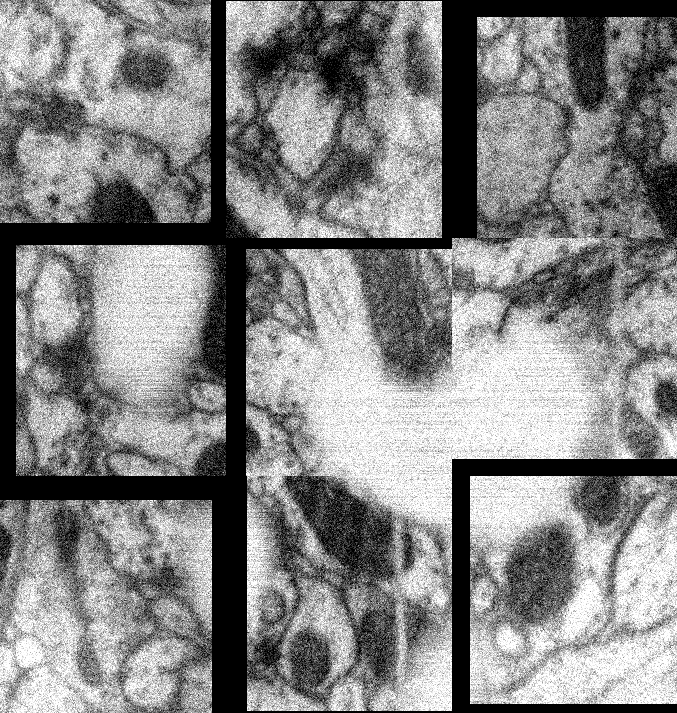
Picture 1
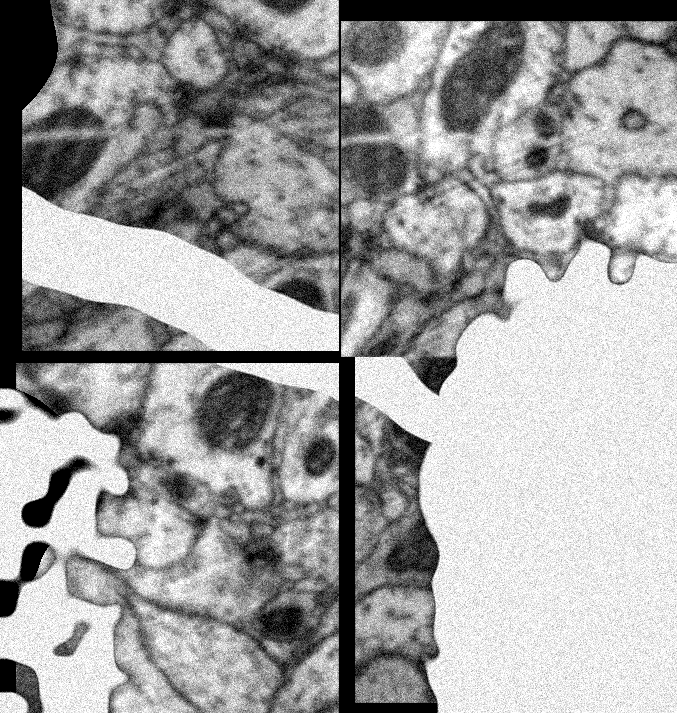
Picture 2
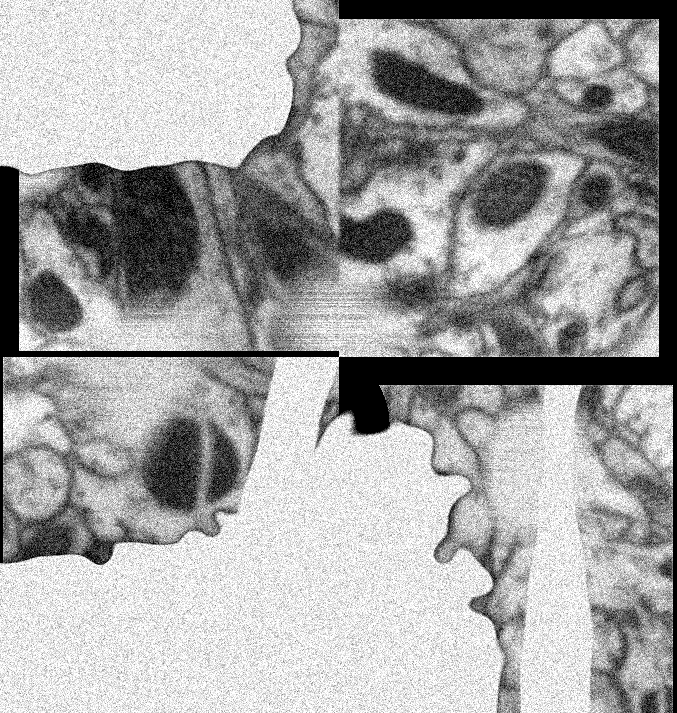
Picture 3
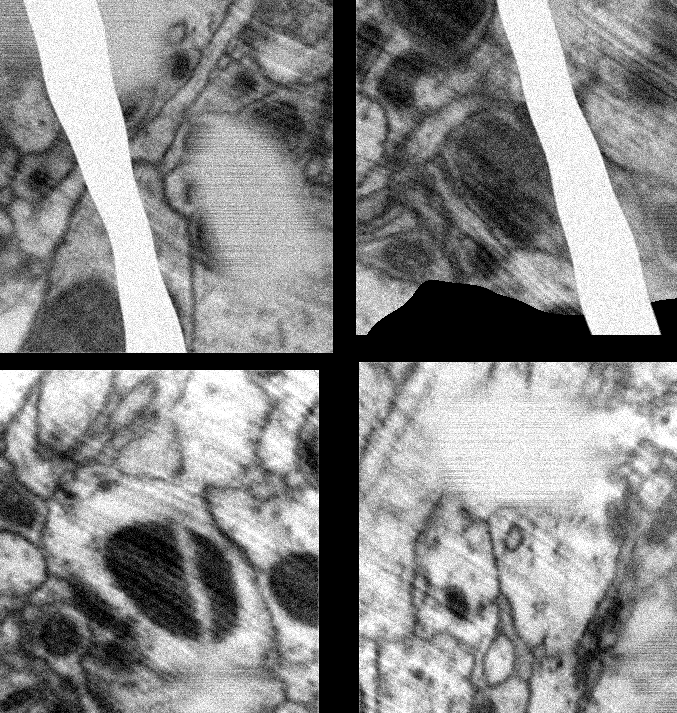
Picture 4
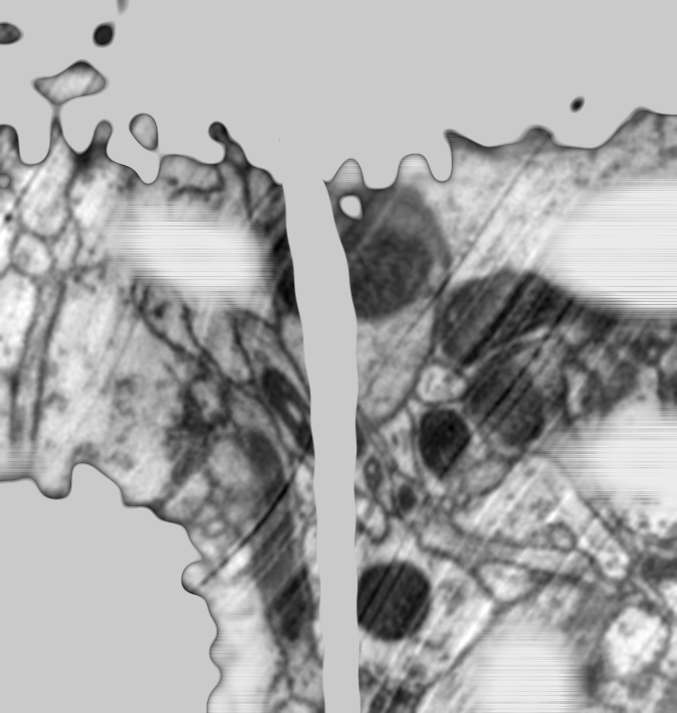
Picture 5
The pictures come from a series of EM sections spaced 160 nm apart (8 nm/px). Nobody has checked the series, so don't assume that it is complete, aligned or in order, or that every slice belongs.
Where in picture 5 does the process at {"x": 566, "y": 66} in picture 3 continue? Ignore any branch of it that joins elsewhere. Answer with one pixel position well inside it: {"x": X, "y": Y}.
{"x": 436, "y": 384}

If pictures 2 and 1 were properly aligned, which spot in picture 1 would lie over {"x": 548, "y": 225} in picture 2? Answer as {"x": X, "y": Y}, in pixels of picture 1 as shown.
{"x": 283, "y": 475}

